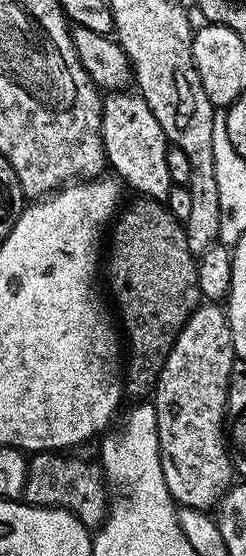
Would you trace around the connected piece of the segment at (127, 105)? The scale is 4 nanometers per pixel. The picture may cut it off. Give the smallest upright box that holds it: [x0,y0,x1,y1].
[101,92,173,201]

